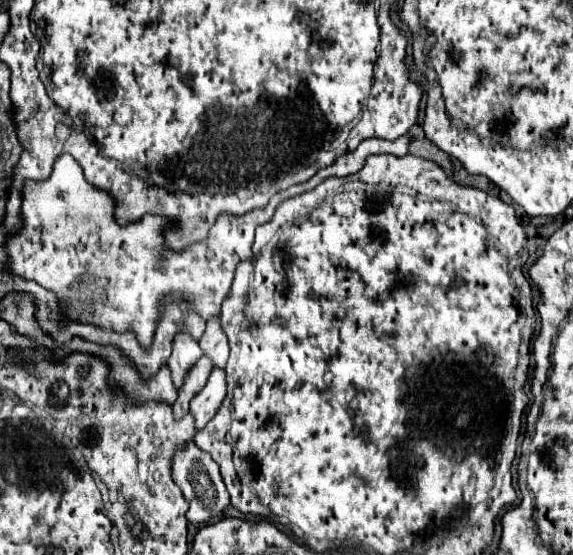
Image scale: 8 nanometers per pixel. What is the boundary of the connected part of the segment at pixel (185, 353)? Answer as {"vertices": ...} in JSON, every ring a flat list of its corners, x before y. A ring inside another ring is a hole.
{"vertices":[[177,332,177,340,173,340,173,354,169,358,169,368,173,374,173,384,179,388,189,372,189,368,203,356,199,342,189,336,189,332]]}

